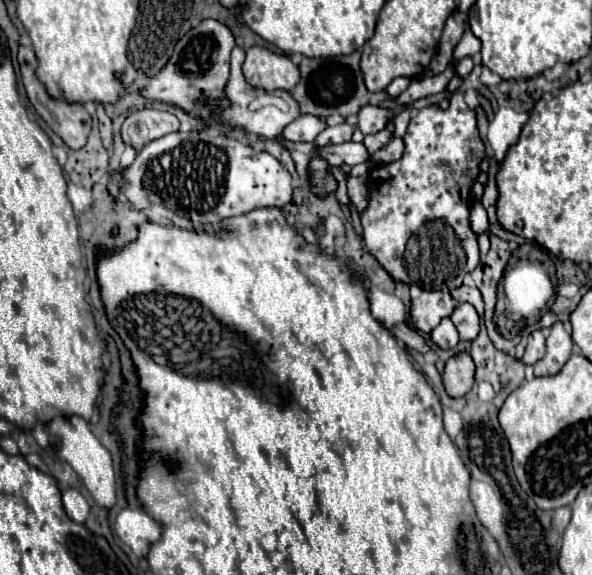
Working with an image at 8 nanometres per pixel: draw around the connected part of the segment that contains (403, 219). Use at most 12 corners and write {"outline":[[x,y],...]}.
{"outline":[[475,109],[409,121],[399,161],[369,171],[363,243],[393,275],[445,249],[445,287],[480,260],[469,225],[485,157]]}

